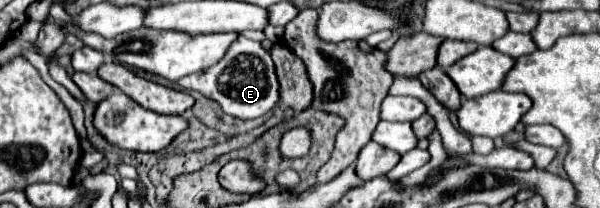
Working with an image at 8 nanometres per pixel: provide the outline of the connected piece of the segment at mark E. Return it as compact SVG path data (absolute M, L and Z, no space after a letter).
M238 37L234 45L226 51L218 65L212 65L208 71L186 75L178 81L180 87L188 91L198 91L204 97L216 101L224 113L238 119L254 119L270 113L278 105L278 79L274 73L272 57L258 41Z

